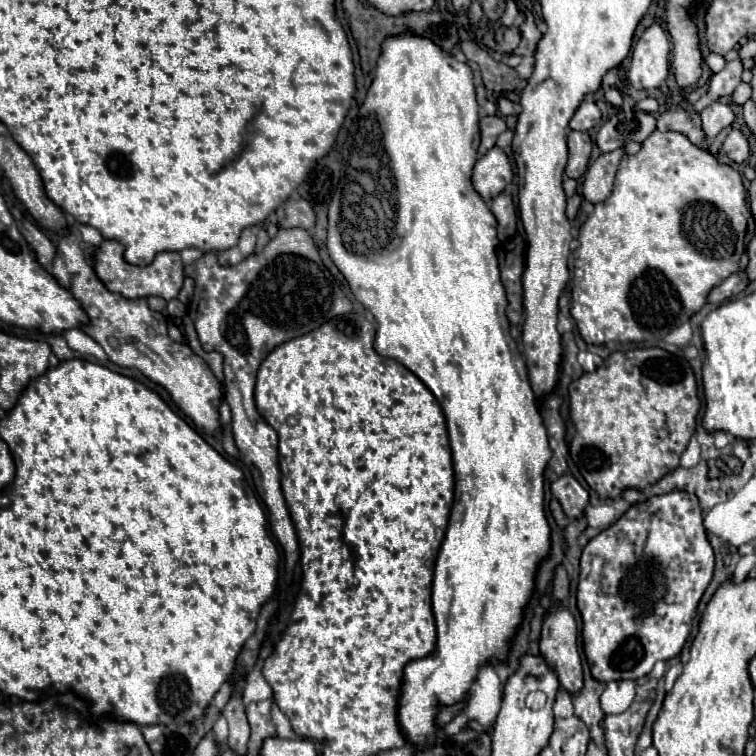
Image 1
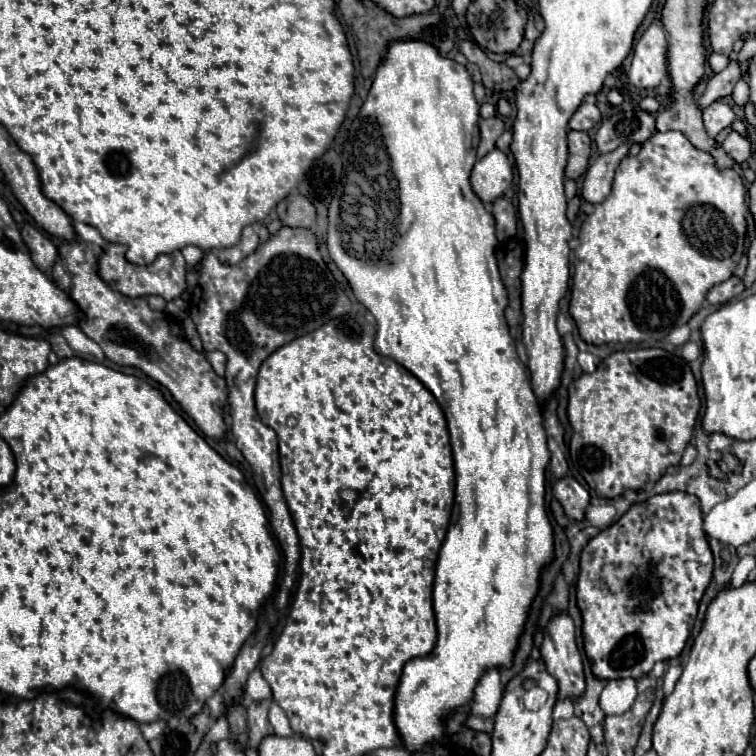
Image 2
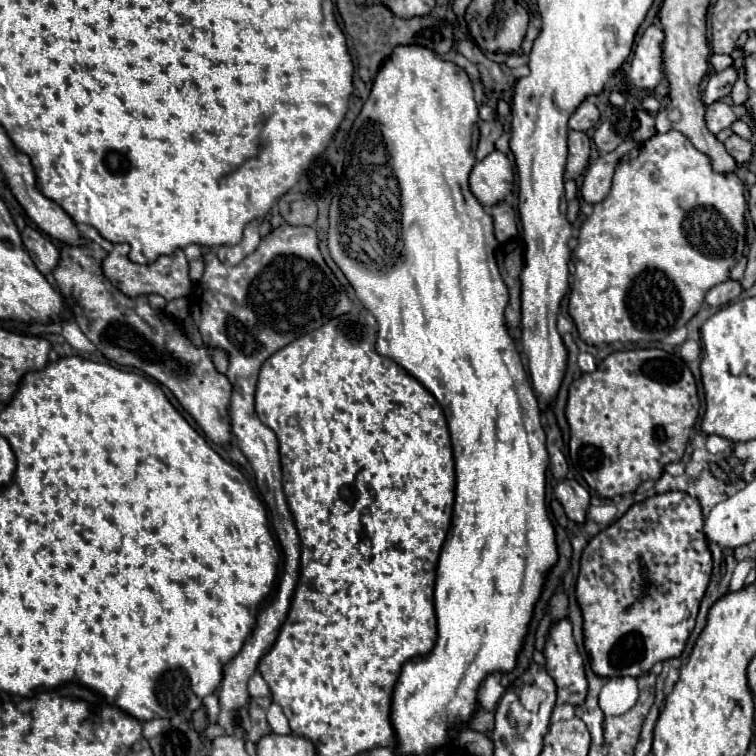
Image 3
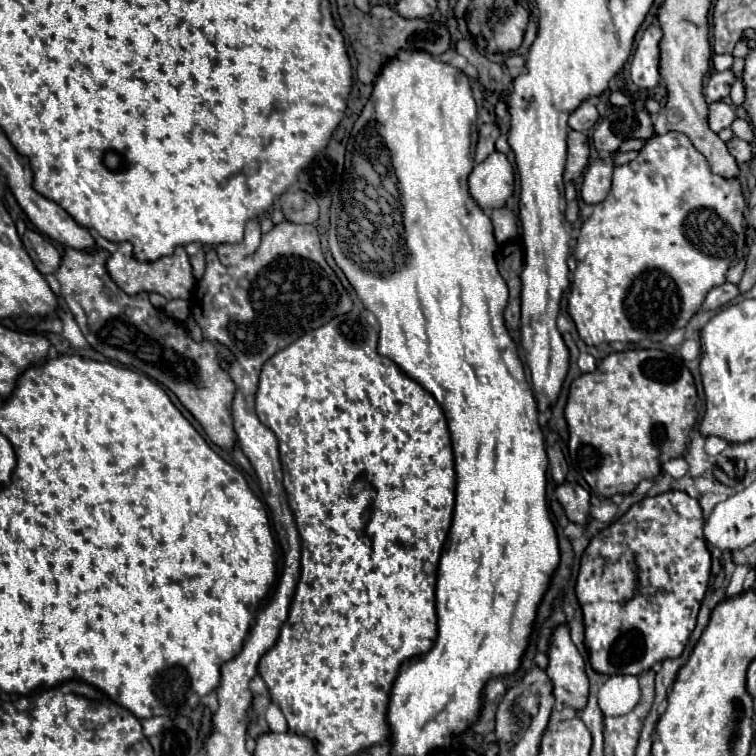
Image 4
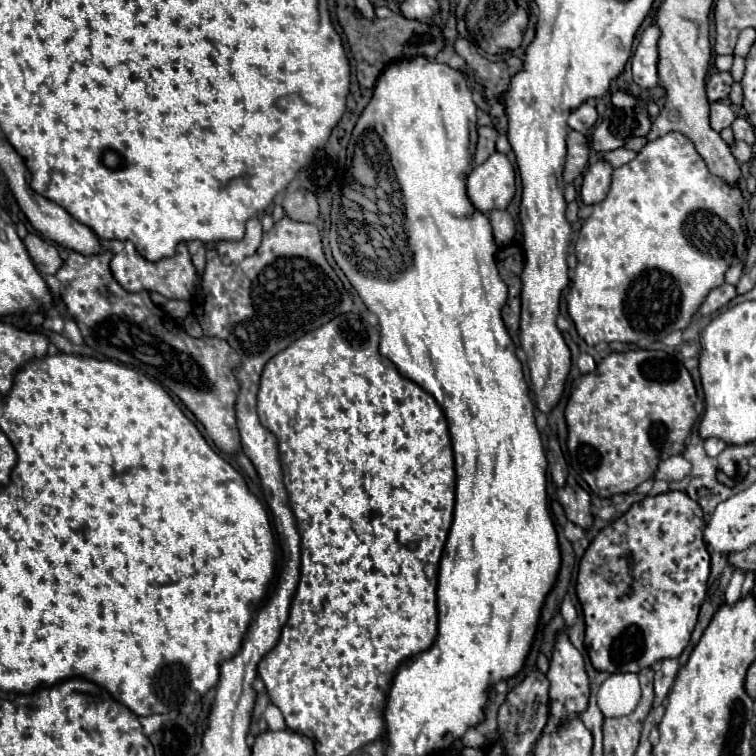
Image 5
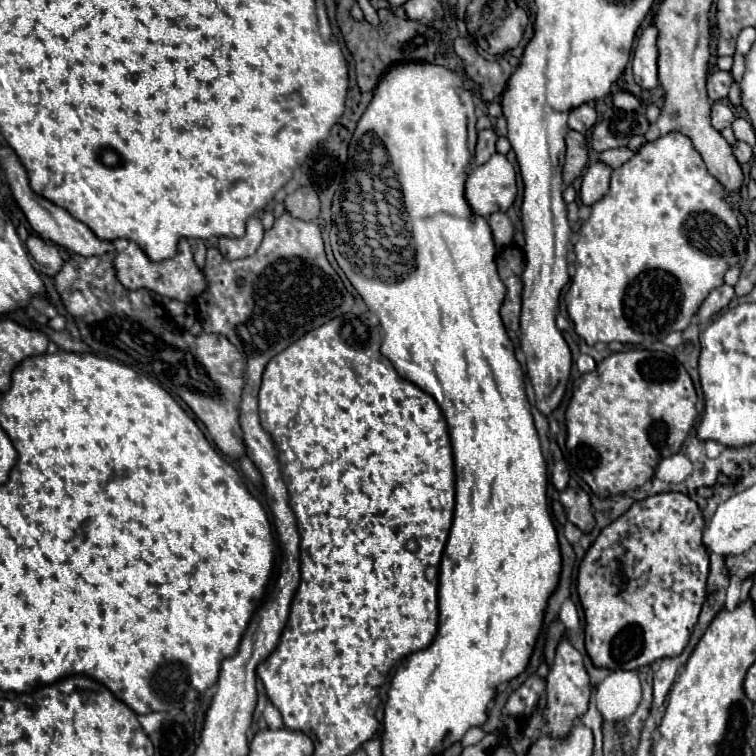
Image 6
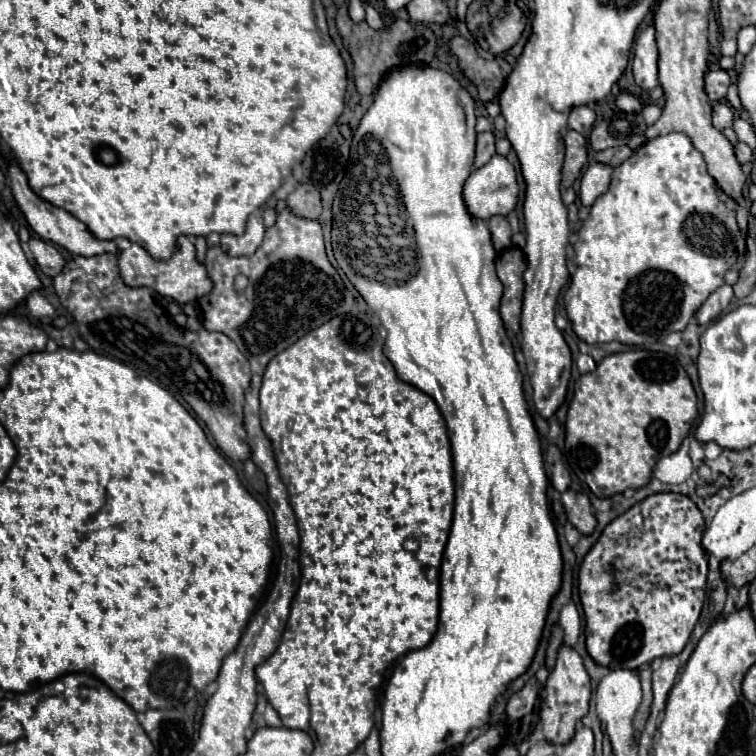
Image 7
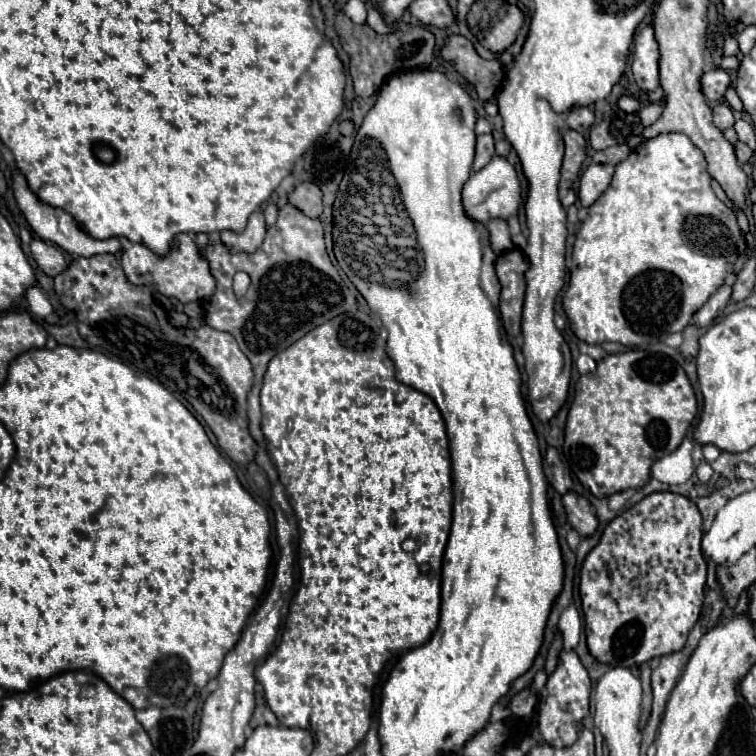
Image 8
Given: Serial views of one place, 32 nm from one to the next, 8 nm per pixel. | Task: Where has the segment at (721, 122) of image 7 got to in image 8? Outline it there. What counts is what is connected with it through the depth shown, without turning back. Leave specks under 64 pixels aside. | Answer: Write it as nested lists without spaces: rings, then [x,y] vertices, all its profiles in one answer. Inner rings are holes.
[[[720,102],[714,106],[714,126],[718,130],[726,130],[734,126],[734,112],[726,102]]]

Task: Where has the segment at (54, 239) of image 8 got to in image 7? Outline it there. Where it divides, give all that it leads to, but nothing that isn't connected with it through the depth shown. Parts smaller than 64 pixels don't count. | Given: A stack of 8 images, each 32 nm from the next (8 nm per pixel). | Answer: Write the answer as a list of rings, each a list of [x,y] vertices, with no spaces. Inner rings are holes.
[[[12,160],[8,164],[8,178],[10,178],[10,188],[12,194],[20,206],[20,210],[24,212],[24,216],[28,214],[28,224],[32,226],[32,230],[42,238],[42,240],[50,240],[62,248],[66,248],[72,254],[78,256],[98,256],[100,252],[118,252],[116,244],[112,240],[98,240],[80,220],[76,220],[72,214],[68,214],[64,208],[58,208],[46,200],[42,200],[38,194],[32,192],[32,188],[28,186],[26,174],[22,172],[22,168],[18,166],[16,160]]]

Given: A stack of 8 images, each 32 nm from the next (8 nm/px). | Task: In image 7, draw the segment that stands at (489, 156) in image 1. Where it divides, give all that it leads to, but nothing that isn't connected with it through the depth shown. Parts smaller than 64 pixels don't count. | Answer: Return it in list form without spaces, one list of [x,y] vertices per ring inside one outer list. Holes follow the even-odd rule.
[[[494,154],[488,164],[484,164],[482,168],[476,168],[468,176],[468,180],[464,184],[464,200],[466,200],[470,214],[476,218],[482,218],[482,220],[492,218],[494,214],[506,216],[508,212],[512,212],[518,202],[518,182],[516,182],[514,166],[504,156]]]

